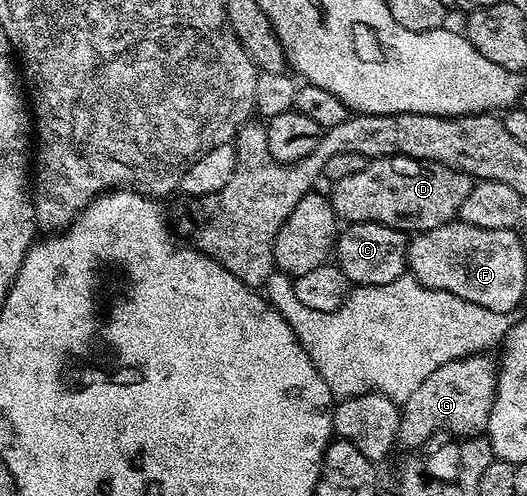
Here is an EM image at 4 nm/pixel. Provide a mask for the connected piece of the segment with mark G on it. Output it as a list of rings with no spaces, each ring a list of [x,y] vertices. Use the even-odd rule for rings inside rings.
[[[484,352],[481,354],[471,354],[468,358],[449,360],[449,364],[441,364],[441,368],[437,368],[437,372],[432,372],[431,375],[425,376],[425,380],[421,380],[417,392],[413,392],[413,396],[409,396],[409,400],[405,400],[401,404],[401,409],[398,411],[398,445],[400,447],[402,445],[411,446],[407,448],[426,447],[432,439],[439,436],[434,436],[434,434],[439,434],[442,430],[447,433],[444,435],[454,436],[459,440],[482,435],[486,431],[489,412],[495,399],[495,385],[499,382],[497,362],[496,359],[494,362],[490,358],[491,356],[490,353]]]

